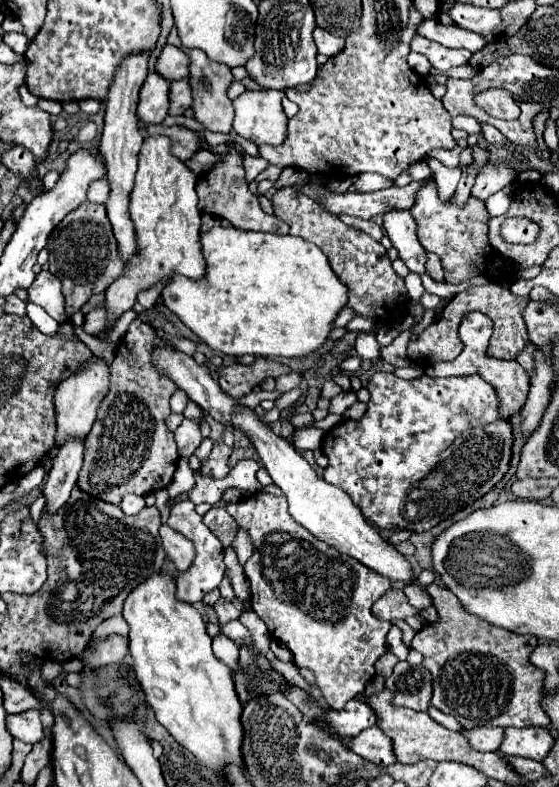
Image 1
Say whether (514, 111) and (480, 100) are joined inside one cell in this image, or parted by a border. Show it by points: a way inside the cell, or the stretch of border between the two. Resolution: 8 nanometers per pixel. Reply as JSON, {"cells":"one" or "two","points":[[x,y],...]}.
{"cells":"one","points":[[497,99]]}

